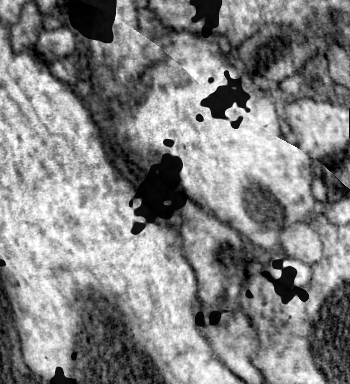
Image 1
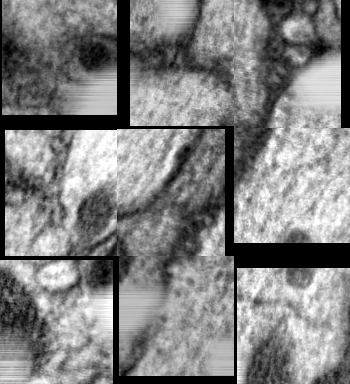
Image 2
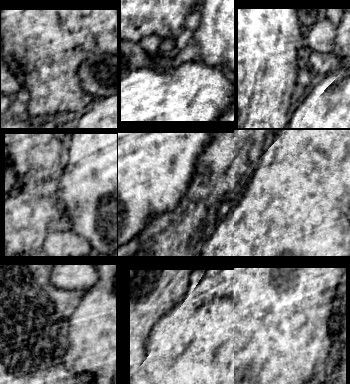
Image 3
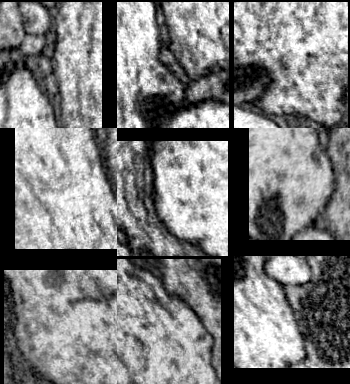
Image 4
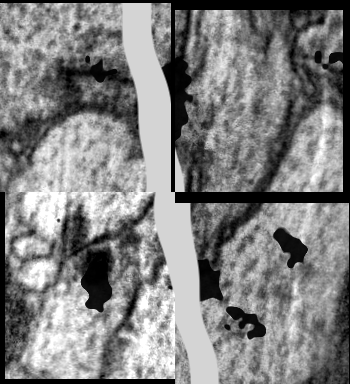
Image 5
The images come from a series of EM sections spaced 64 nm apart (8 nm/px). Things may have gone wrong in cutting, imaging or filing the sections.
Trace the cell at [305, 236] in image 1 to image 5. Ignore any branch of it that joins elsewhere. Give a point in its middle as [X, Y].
[29, 247]

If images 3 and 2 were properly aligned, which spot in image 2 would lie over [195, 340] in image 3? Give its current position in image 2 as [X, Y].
[207, 313]

